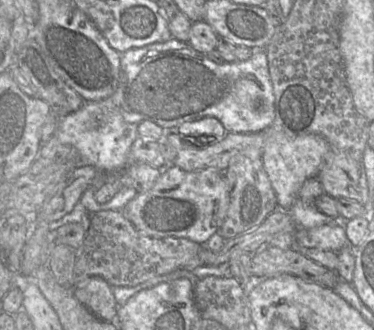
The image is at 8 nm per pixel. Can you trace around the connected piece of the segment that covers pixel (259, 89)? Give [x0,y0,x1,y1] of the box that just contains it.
[54,38,274,173]

